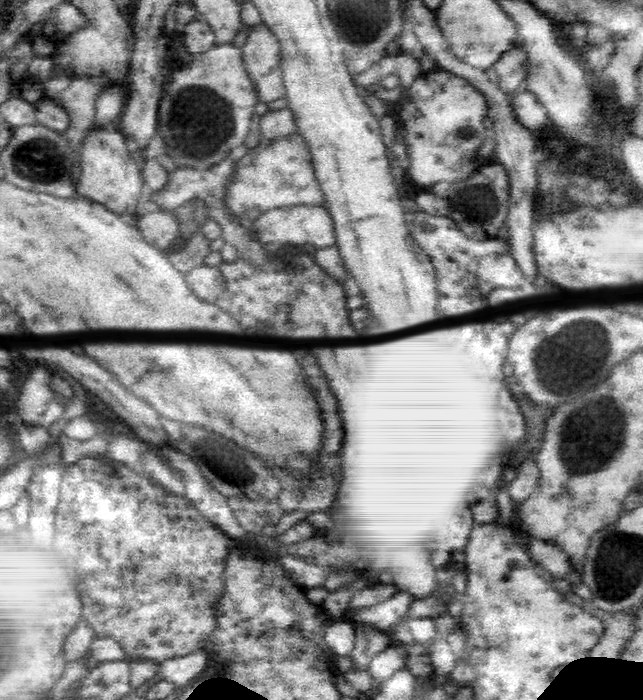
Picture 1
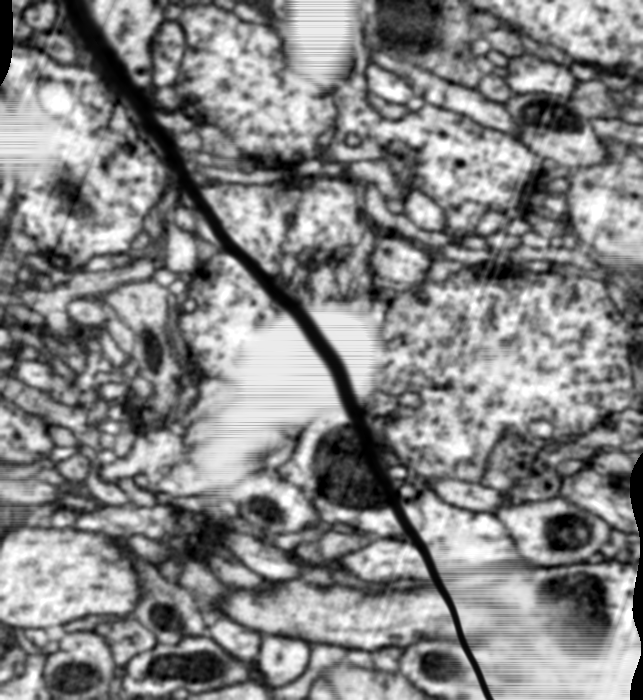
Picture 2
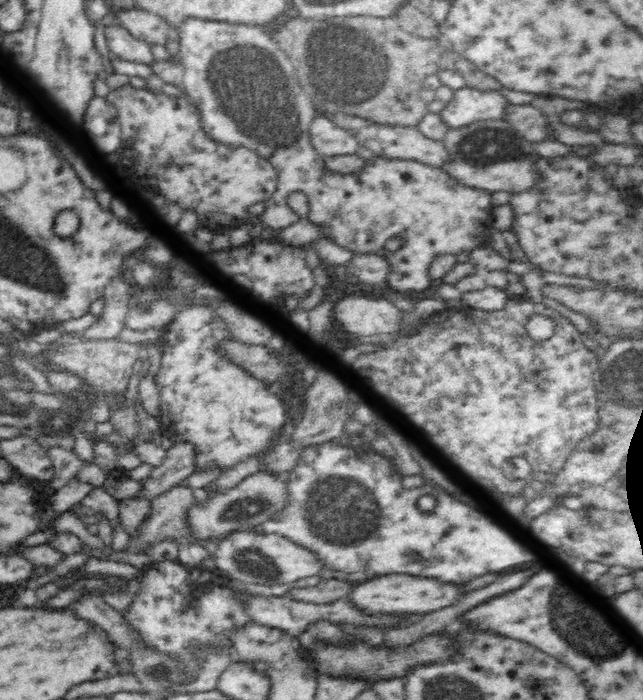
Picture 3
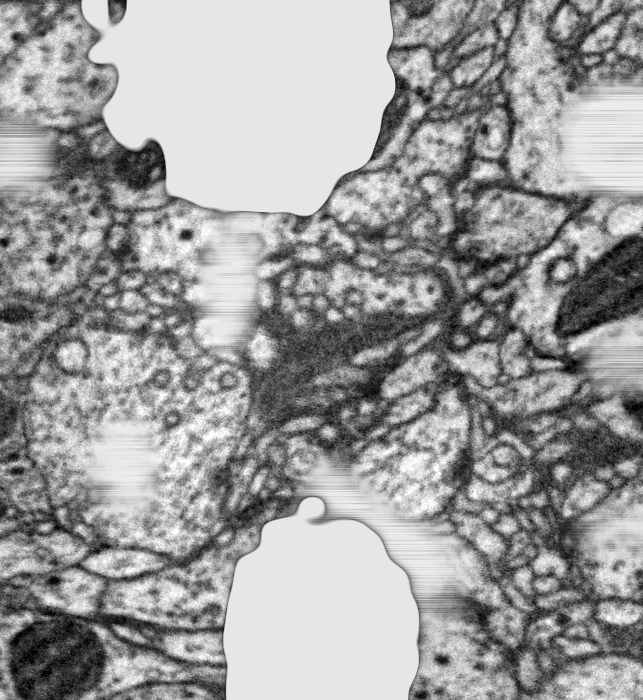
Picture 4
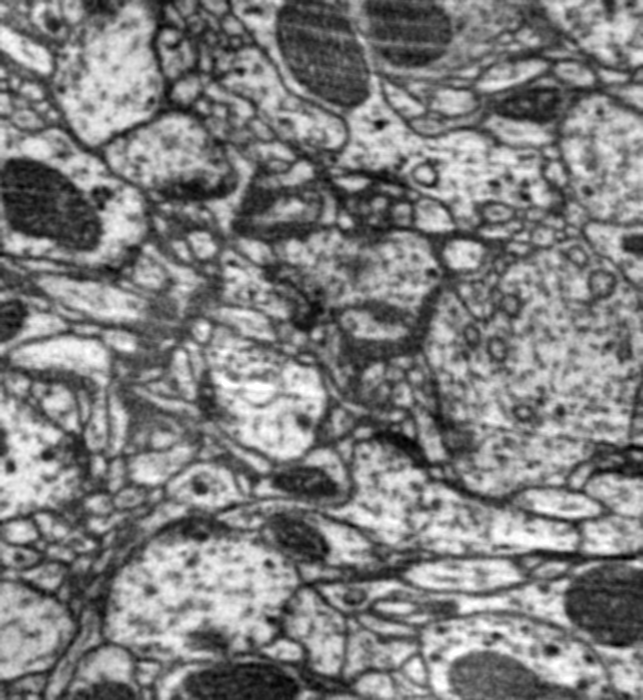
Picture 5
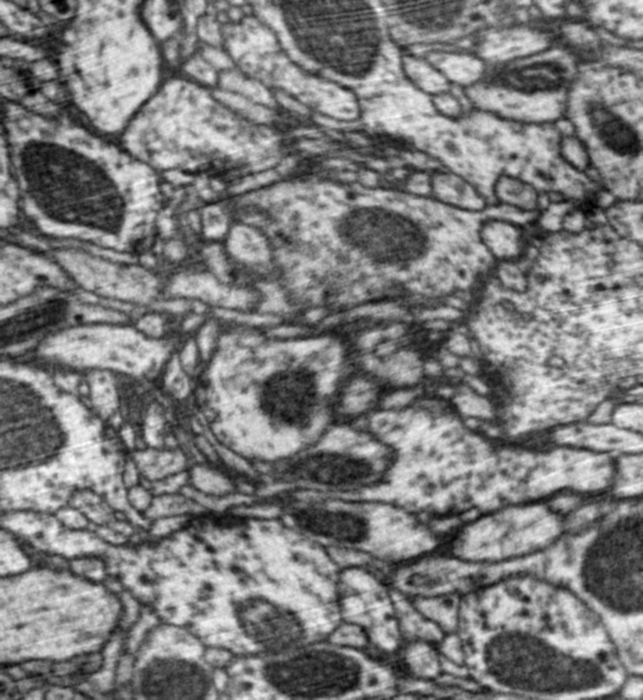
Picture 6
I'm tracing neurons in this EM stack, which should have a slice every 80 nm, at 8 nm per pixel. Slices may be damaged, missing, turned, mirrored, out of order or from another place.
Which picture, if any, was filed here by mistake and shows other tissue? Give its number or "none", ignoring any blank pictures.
1

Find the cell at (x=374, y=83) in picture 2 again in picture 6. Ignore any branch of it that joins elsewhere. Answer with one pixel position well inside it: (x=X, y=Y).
(x=427, y=79)

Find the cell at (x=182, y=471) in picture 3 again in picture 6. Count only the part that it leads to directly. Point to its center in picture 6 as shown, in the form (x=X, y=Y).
(x=154, y=466)

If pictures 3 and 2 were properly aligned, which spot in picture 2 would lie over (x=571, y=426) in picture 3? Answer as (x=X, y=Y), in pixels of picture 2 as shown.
(x=600, y=395)

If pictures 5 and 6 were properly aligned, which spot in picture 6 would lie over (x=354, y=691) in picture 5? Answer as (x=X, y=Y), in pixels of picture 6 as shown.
(x=403, y=672)

